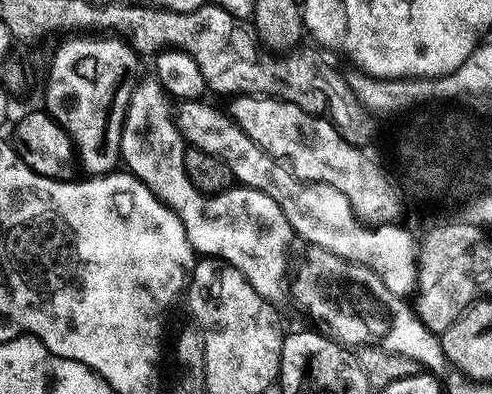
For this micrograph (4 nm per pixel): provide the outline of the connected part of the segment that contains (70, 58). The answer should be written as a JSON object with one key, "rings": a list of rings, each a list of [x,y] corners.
{"rings":[[[70,37],[66,44],[54,55],[50,72],[46,75],[45,110],[65,129],[74,143],[77,162],[90,177],[111,174],[114,166],[119,166],[122,158],[122,130],[126,120],[126,110],[134,88],[140,82],[138,62],[140,56],[129,42],[117,37]]]}

